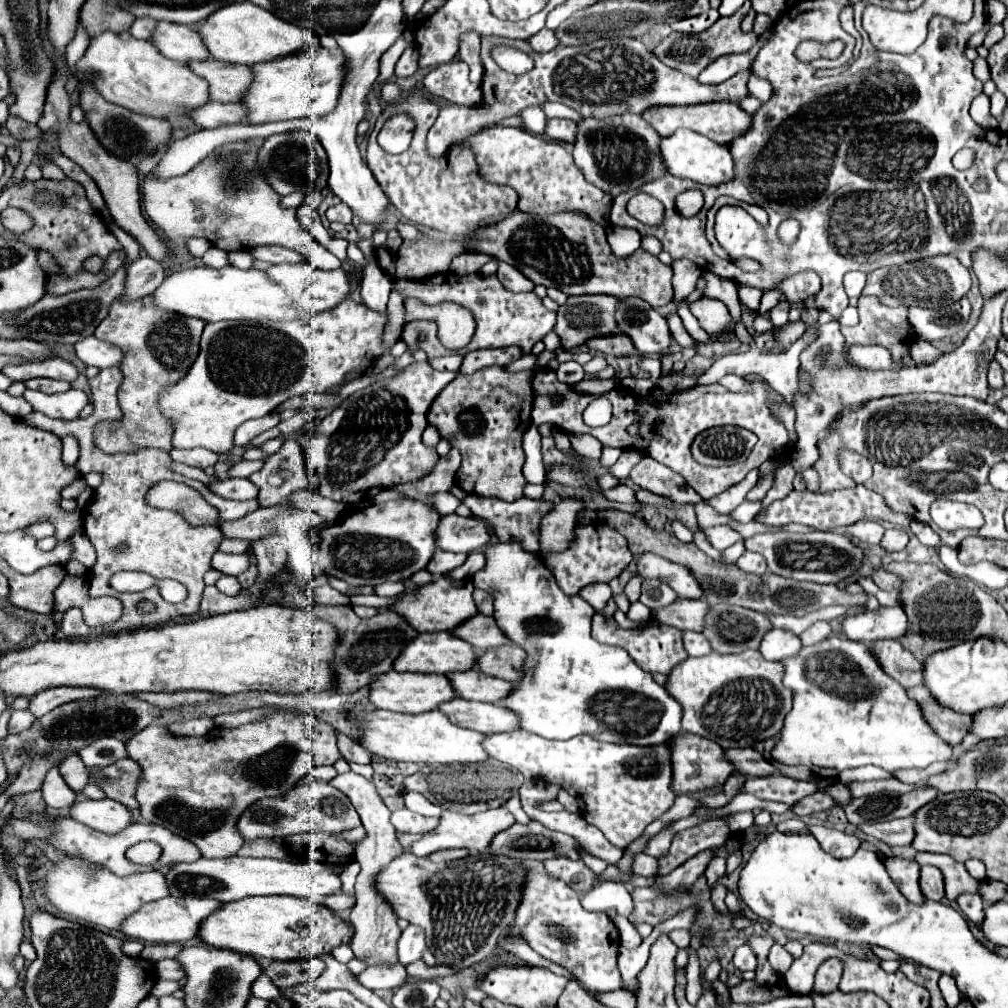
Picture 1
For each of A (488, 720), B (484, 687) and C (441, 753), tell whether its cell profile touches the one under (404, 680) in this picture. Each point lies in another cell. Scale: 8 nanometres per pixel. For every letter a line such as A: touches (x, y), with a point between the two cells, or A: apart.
A: touches (447, 701)
B: touches (452, 685)
C: touches (406, 713)

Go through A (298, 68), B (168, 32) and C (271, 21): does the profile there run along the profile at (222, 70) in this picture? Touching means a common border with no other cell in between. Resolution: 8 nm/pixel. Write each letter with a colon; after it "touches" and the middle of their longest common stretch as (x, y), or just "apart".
A: touches (249, 85)
B: touches (199, 60)
C: touches (230, 62)

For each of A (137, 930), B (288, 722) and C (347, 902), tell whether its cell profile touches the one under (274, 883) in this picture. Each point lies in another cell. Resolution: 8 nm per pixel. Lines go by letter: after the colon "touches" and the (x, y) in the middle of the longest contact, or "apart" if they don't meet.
A: touches (197, 896)
B: touches (219, 857)
C: touches (331, 894)

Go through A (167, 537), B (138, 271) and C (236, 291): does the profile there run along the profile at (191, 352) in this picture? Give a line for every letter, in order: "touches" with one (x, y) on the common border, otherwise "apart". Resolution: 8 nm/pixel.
A: touches (116, 420)
B: touches (135, 300)
C: touches (175, 312)

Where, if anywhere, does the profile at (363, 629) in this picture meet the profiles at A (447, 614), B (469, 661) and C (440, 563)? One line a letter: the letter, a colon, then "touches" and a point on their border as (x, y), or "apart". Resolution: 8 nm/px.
A: touches (405, 619)
B: touches (402, 649)
C: apart

